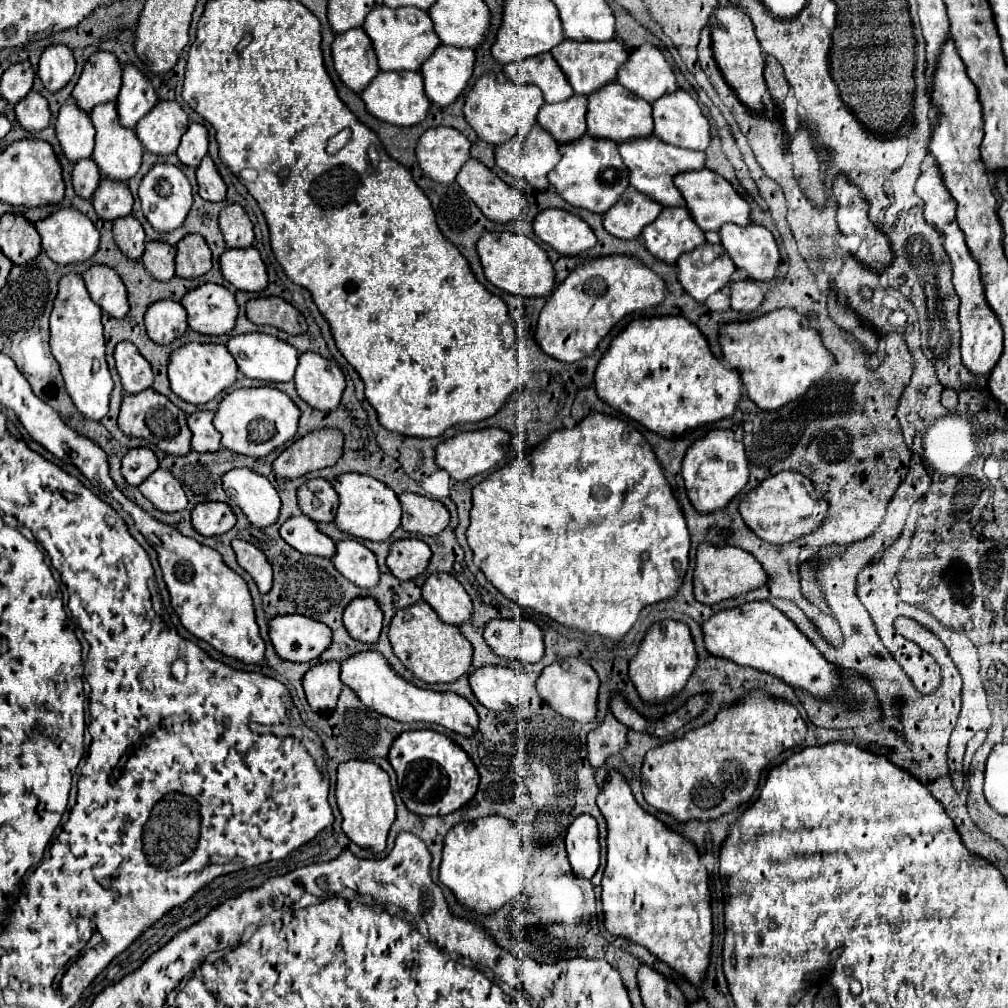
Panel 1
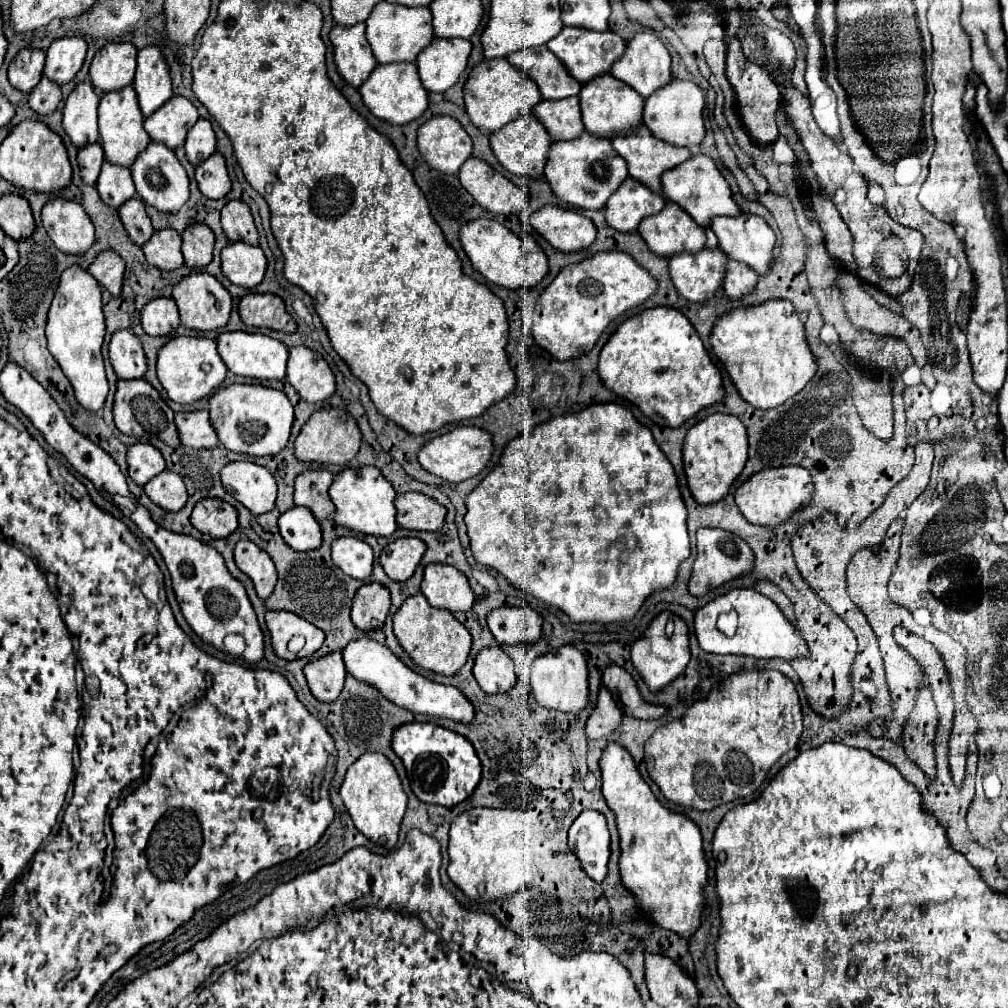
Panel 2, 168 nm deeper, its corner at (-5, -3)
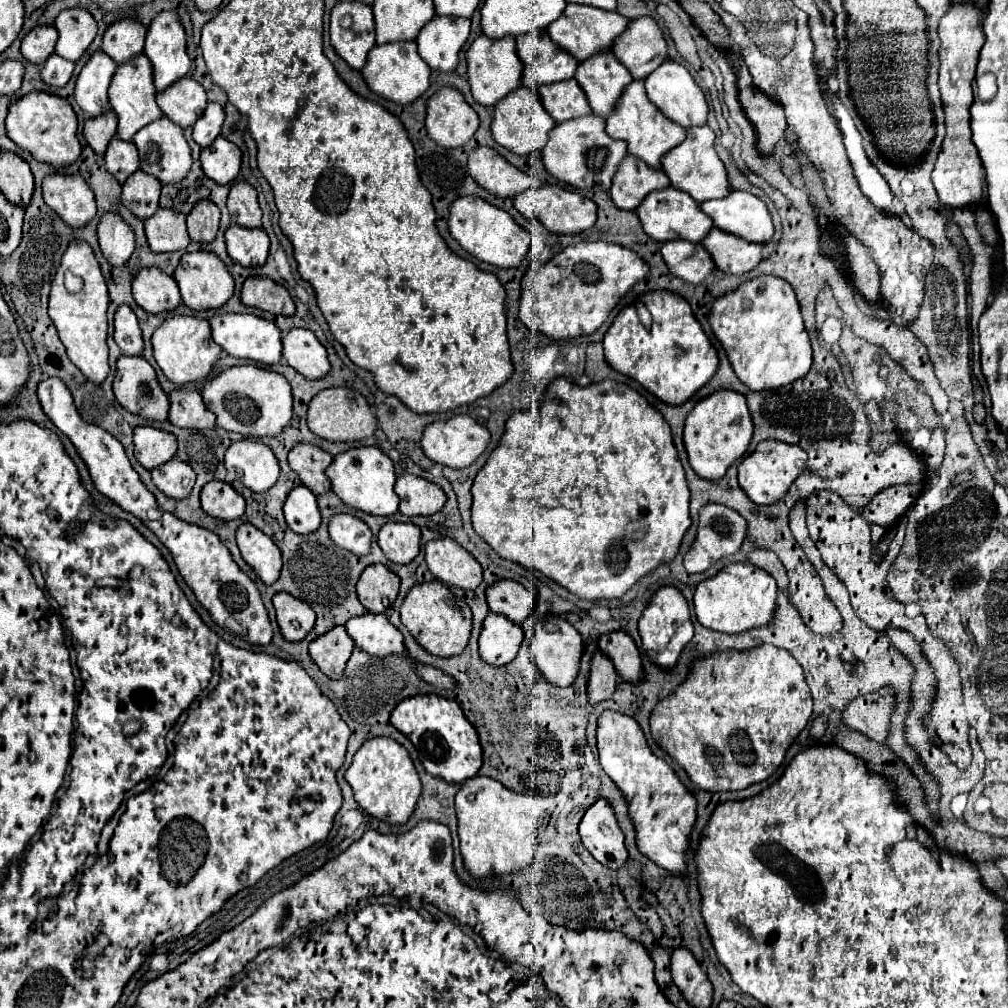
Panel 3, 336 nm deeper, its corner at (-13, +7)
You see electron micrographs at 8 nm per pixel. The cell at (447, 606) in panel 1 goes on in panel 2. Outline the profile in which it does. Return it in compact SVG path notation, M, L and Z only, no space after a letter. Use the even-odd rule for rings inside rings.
M429 563L425 567L421 593L433 607L443 607L451 613L469 611L475 601L467 577L453 565L445 563Z

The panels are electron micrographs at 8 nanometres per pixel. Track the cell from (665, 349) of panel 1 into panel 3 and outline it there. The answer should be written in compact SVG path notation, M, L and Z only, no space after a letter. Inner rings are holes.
M669 291L645 293L641 297L641 303L647 305L653 317L651 327L641 325L633 305L623 309L605 333L605 361L621 375L627 375L643 385L663 403L671 407L683 405L717 373L717 351L695 319L689 303L681 295Z

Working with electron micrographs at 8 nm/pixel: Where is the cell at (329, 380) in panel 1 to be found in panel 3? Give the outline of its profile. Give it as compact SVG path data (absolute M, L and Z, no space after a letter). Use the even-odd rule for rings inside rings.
M291 329L283 335L283 357L307 379L323 379L331 371L325 347L307 329Z

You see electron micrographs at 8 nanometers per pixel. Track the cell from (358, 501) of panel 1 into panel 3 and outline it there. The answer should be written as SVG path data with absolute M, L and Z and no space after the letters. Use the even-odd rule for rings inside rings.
M353 447L333 459L333 465L327 469L327 477L331 481L333 493L339 495L339 499L363 513L377 515L377 517L389 517L399 513L399 497L395 493L395 467L393 461L377 447Z

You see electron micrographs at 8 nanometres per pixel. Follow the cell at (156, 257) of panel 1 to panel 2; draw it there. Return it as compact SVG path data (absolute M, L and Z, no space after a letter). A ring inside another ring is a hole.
M173 229L155 231L149 241L143 245L147 263L163 271L173 271L183 265L181 255L181 235Z

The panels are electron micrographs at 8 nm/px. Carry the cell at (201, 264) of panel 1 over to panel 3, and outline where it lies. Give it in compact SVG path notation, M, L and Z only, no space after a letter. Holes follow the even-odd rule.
M199 201L187 215L189 237L197 243L211 243L219 229L219 209L211 201Z

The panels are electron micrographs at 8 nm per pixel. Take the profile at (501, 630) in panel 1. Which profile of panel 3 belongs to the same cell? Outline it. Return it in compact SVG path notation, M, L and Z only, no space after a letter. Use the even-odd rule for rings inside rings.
M499 581L487 589L489 609L497 615L509 617L515 625L521 625L535 609L535 595L517 581Z

